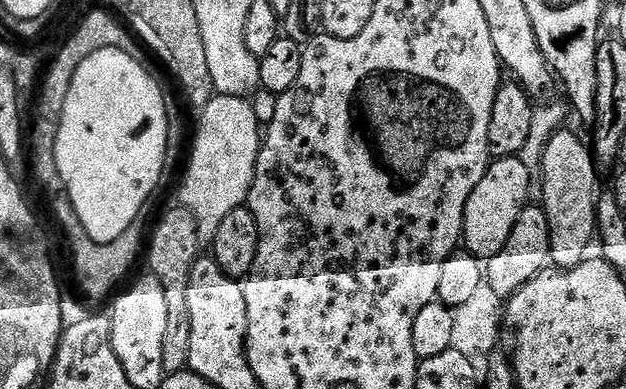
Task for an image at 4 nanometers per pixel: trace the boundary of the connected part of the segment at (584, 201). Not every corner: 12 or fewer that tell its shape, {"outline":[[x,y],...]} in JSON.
{"outline":[[557,130],[543,161],[552,265],[573,269],[597,236],[587,144]]}

